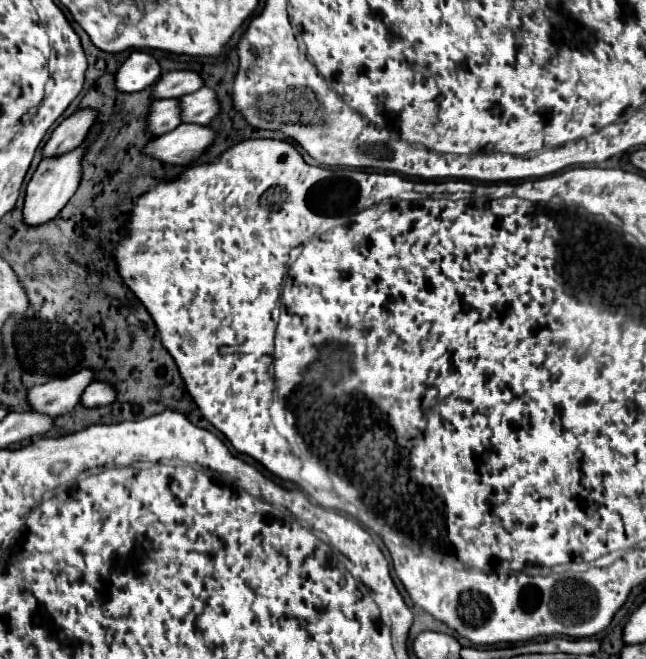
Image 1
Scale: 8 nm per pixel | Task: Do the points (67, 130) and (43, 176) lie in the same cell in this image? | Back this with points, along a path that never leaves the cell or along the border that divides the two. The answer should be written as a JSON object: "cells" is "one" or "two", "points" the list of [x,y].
{"cells":"two","points":[[43,159],[61,157],[63,154],[70,153],[71,150],[77,149],[84,142],[84,139],[86,139],[86,137],[90,133],[92,133]]}

